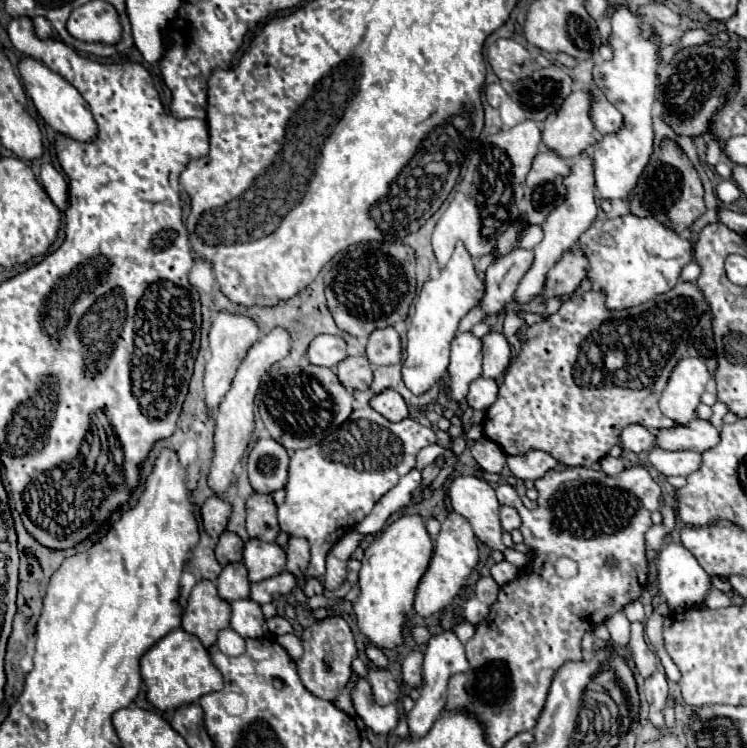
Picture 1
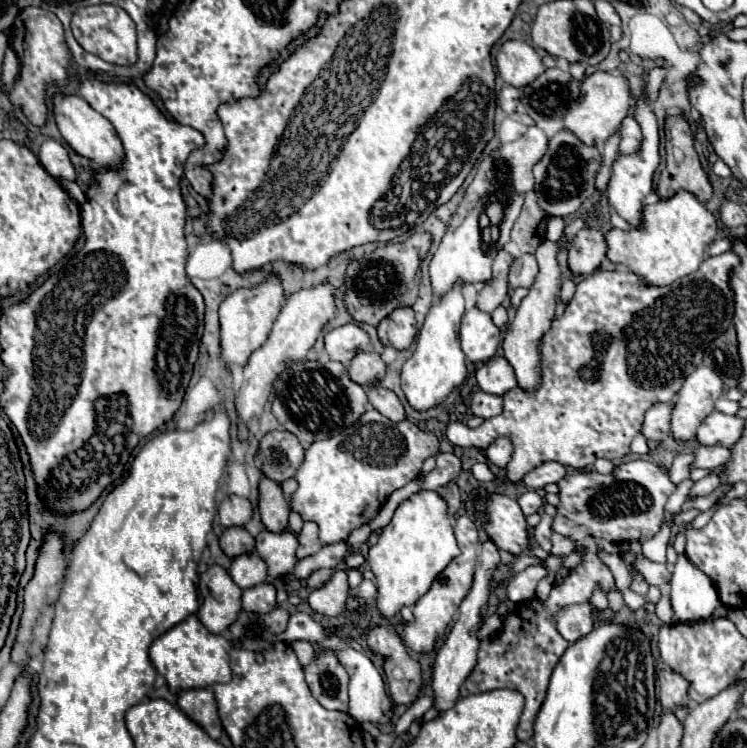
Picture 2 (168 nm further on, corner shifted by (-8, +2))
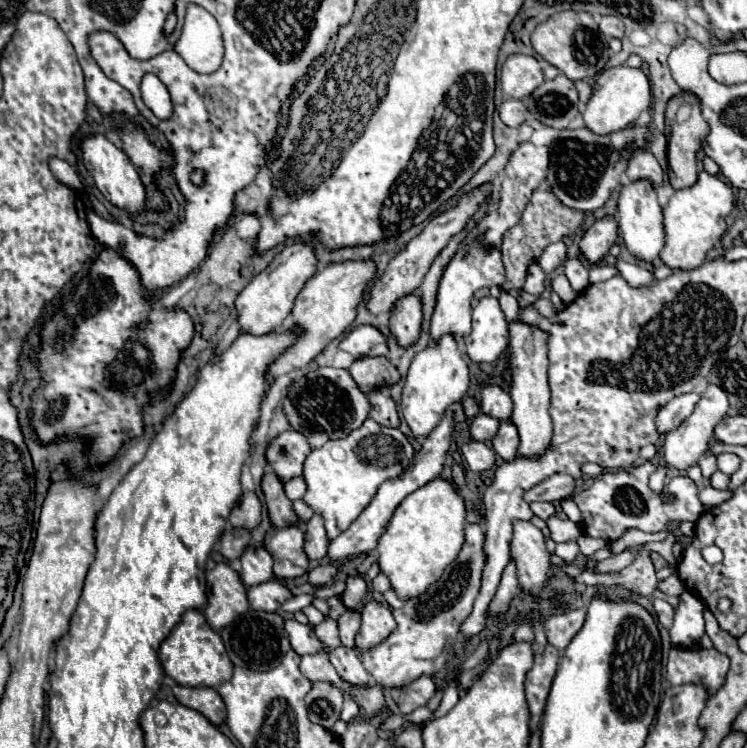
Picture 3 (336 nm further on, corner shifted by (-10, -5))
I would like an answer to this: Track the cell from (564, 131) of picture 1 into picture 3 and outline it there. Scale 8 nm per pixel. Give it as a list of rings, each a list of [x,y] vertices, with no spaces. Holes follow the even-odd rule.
[[[619,65],[605,69],[595,85],[593,85],[593,97],[589,99],[585,111],[583,111],[583,121],[585,125],[597,133],[597,135],[609,135],[613,131],[619,131],[627,127],[629,123],[637,121],[643,111],[649,111],[651,107],[651,85],[647,75],[641,69],[633,69],[629,65]]]

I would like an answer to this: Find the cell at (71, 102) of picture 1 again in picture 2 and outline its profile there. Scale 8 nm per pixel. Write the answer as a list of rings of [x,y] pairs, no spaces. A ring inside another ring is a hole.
[[[57,92],[53,96],[53,116],[55,116],[61,136],[77,154],[89,158],[91,164],[101,166],[101,168],[119,168],[121,166],[123,146],[121,146],[121,140],[119,140],[113,124],[105,116],[101,116],[97,110],[93,110],[85,98],[67,96],[67,94]]]

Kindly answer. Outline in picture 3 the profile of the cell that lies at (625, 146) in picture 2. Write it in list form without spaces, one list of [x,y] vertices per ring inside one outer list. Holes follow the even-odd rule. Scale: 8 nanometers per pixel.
[[[635,151],[625,173],[629,181],[647,179],[653,187],[659,187],[663,183],[663,169],[649,151]]]

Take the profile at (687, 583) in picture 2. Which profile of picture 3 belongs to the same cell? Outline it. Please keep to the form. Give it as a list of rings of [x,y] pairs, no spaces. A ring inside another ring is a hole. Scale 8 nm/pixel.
[[[683,591],[681,605],[675,609],[675,621],[671,627],[671,641],[675,647],[697,647],[705,633],[703,601],[691,591]]]

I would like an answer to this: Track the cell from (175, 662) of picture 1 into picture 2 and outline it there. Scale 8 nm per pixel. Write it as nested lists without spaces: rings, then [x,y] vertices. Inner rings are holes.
[[[193,614],[157,638],[149,648],[149,658],[155,670],[167,680],[169,690],[173,694],[179,694],[183,690],[211,688],[213,684],[227,684],[231,680],[229,650],[231,650],[229,640],[225,636],[211,634]]]

